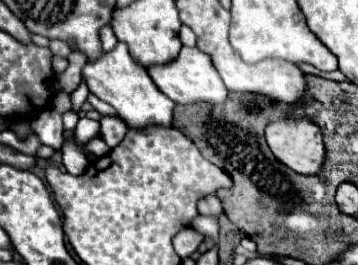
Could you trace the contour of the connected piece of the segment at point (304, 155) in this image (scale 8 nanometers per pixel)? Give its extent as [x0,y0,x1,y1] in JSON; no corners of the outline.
[266,120,326,175]

